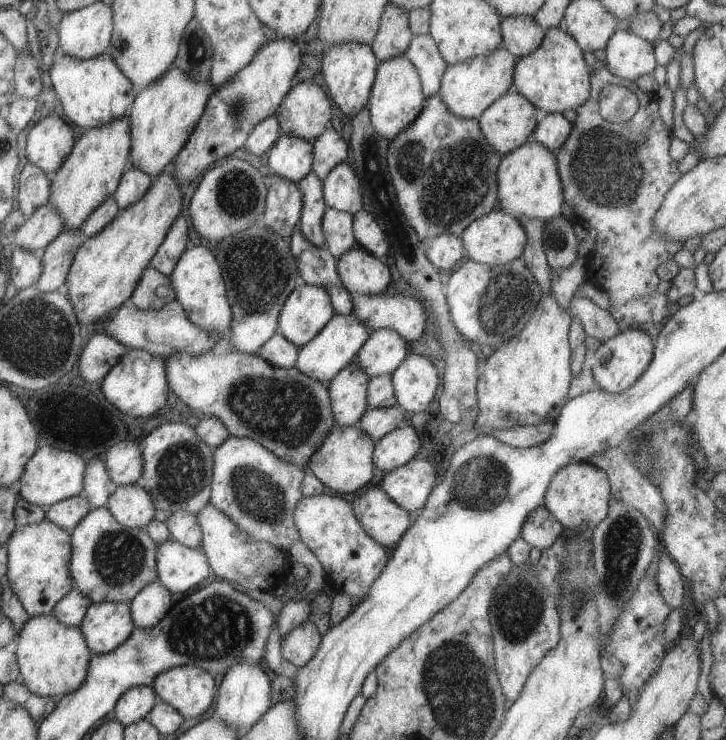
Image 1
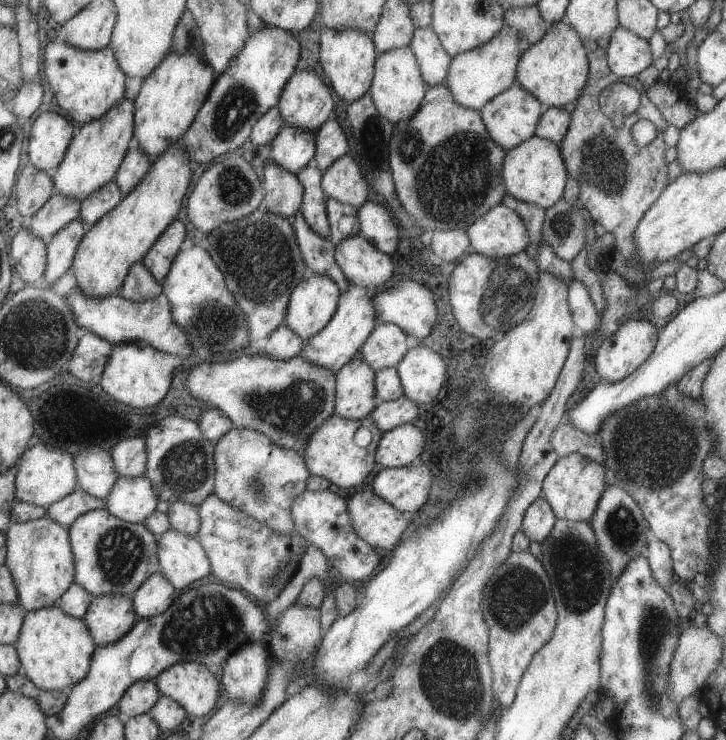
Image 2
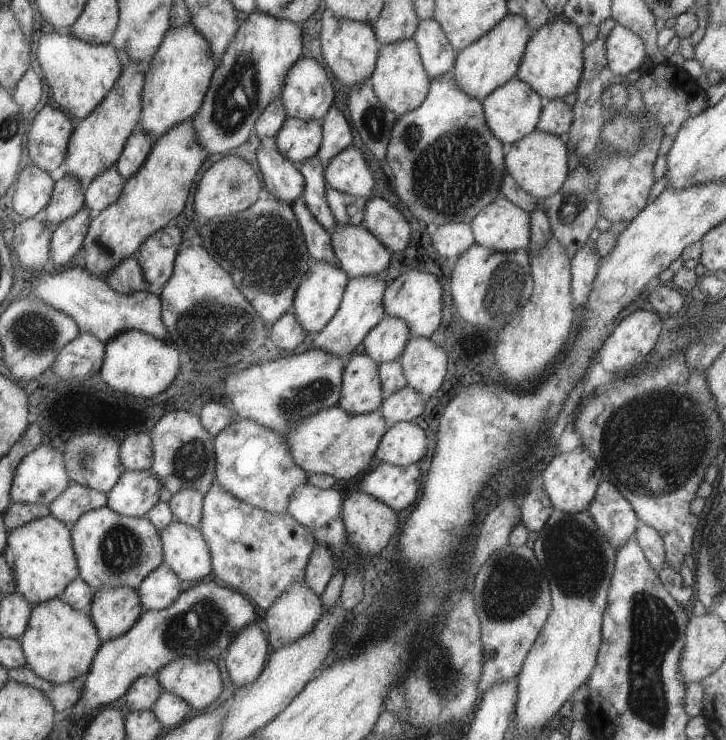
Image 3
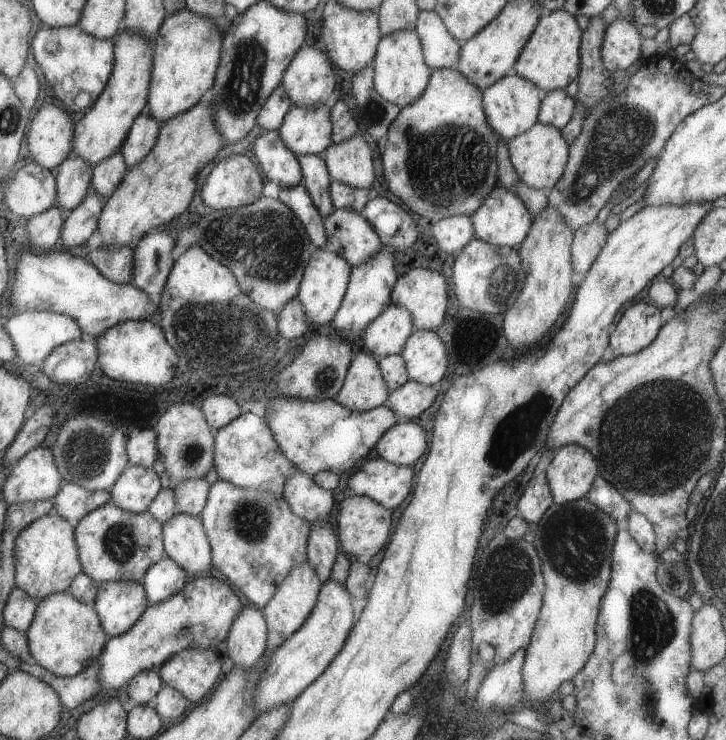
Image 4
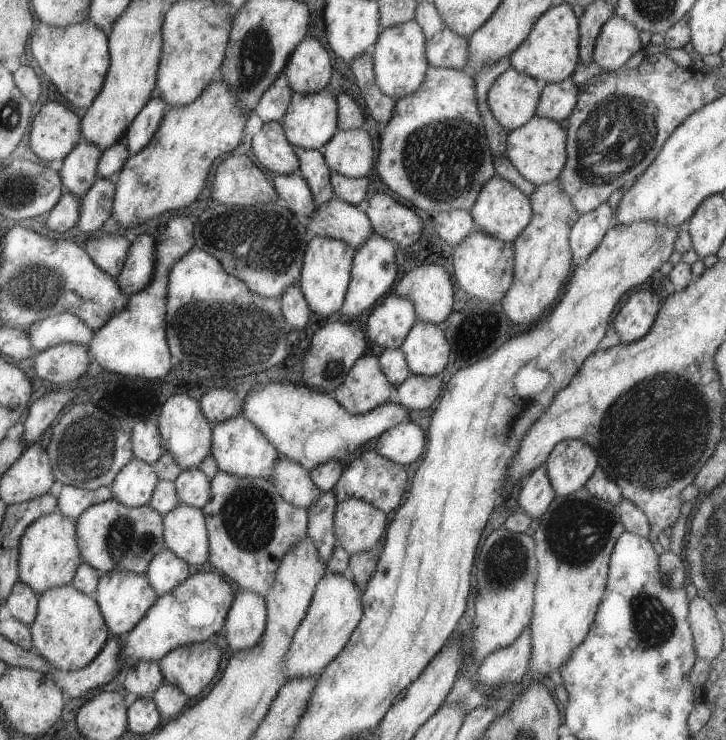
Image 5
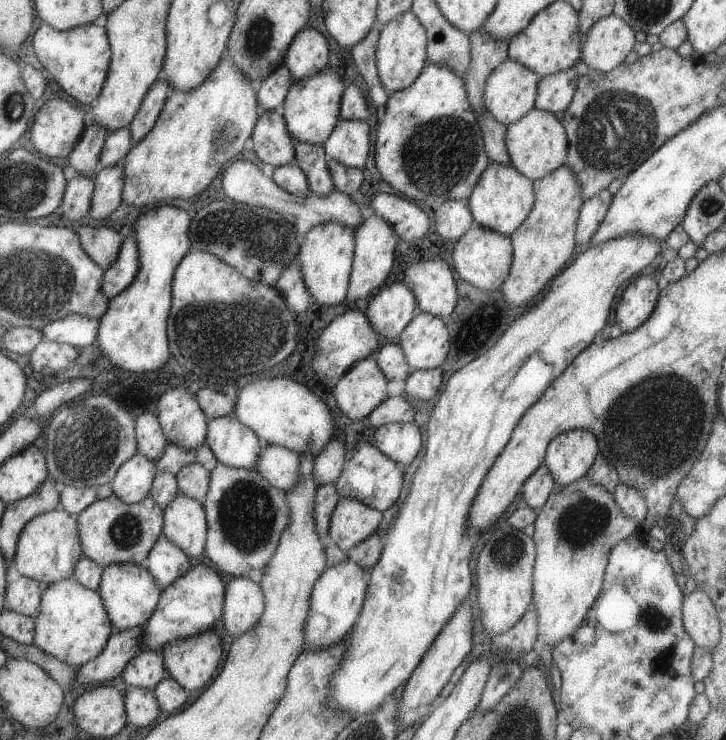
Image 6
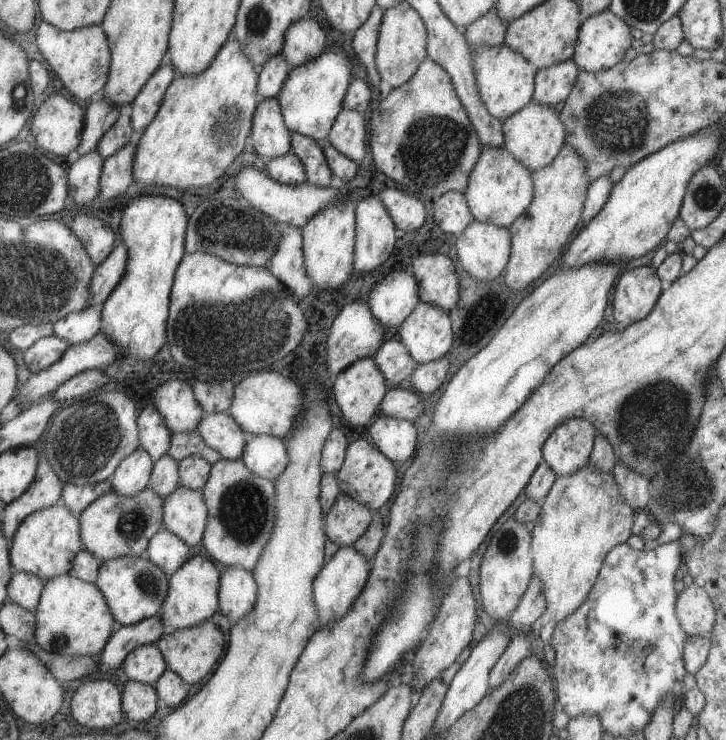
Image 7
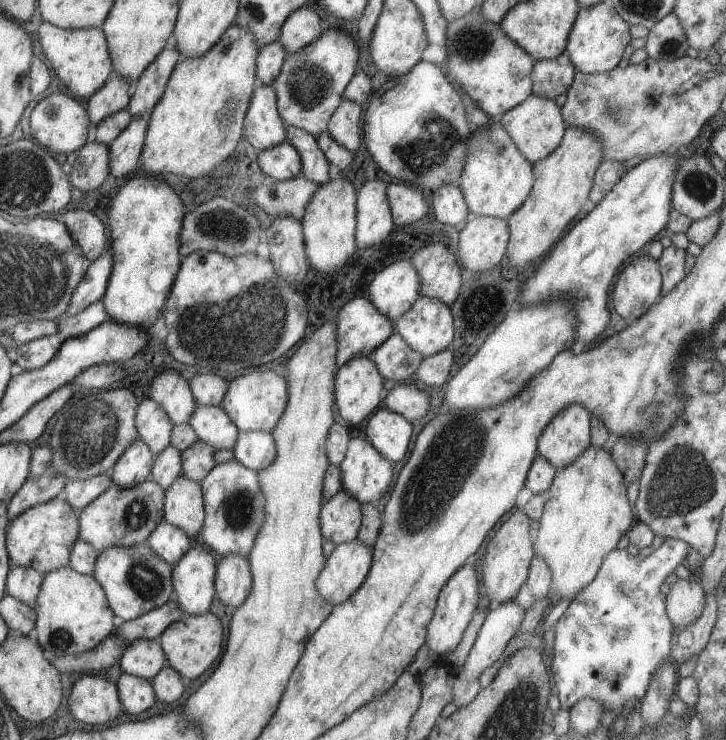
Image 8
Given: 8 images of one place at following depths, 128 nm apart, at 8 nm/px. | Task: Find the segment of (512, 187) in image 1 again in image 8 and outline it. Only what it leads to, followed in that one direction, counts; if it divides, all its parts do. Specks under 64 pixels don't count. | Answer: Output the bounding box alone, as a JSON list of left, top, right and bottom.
[499,94,566,164]

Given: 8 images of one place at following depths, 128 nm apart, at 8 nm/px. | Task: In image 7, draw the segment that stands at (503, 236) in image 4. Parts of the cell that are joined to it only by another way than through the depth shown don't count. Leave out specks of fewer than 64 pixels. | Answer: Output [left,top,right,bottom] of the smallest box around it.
[464,145,533,227]

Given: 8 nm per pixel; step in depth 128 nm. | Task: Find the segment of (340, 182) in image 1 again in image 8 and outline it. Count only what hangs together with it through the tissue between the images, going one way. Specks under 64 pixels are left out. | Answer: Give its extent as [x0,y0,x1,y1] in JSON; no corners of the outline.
[326,100,362,154]

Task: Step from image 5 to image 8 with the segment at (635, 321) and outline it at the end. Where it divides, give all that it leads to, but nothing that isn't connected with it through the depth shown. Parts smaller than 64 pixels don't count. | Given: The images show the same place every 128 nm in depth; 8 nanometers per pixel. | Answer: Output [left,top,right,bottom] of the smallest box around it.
[613,256,660,320]

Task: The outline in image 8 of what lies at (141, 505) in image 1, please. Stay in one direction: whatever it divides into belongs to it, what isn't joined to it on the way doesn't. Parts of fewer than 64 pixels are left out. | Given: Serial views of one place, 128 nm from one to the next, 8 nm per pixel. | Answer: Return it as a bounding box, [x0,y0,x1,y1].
[108,440,154,488]

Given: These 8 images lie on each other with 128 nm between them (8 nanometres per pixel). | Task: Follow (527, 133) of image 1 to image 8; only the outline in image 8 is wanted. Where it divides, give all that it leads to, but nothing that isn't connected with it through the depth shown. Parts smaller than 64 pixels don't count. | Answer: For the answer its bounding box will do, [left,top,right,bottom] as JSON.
[441,8,534,117]

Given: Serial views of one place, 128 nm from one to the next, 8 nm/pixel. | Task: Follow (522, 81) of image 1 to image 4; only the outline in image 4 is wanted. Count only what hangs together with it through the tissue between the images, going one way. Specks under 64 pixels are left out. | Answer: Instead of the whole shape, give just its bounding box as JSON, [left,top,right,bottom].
[512,8,581,94]

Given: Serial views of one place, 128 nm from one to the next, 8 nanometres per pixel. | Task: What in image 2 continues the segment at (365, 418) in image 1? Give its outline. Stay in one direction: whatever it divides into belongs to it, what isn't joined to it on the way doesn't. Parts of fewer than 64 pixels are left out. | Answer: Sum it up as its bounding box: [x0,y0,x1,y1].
[368,395,417,434]

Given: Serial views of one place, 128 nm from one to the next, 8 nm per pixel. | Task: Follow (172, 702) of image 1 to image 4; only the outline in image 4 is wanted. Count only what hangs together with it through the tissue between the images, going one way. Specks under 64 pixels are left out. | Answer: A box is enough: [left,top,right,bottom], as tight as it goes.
[157,648,221,705]

